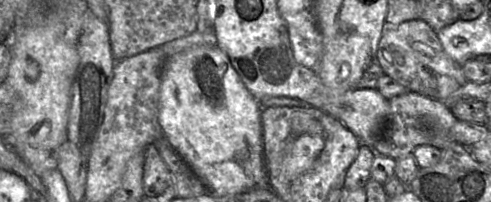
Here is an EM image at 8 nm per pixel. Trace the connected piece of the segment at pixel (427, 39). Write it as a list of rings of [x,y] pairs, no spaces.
[[[421,19],[400,24],[386,22],[377,46],[376,61],[385,75],[405,86],[410,92],[439,101],[448,98],[468,81],[462,64],[445,52],[437,32]]]

